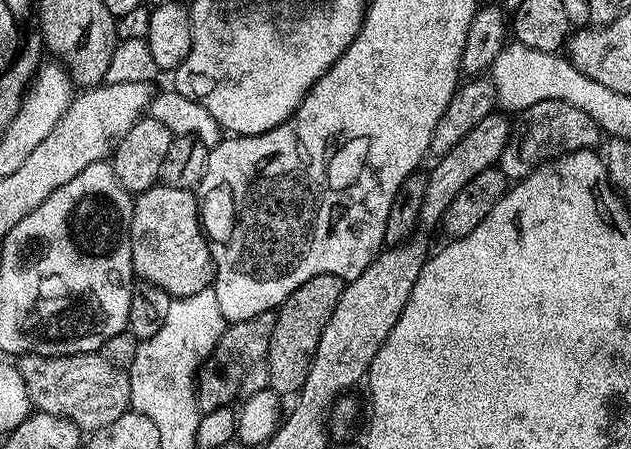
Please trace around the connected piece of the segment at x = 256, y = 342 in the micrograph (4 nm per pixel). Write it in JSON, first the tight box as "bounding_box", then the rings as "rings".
{"bounding_box":[194,311,276,414],"rings":[[[274,311],[227,324],[216,347],[211,351],[210,358],[198,370],[194,397],[198,401],[199,414],[230,405],[233,397],[239,396],[238,388],[251,365],[266,360],[266,352],[272,343],[272,327],[276,327]]]}

